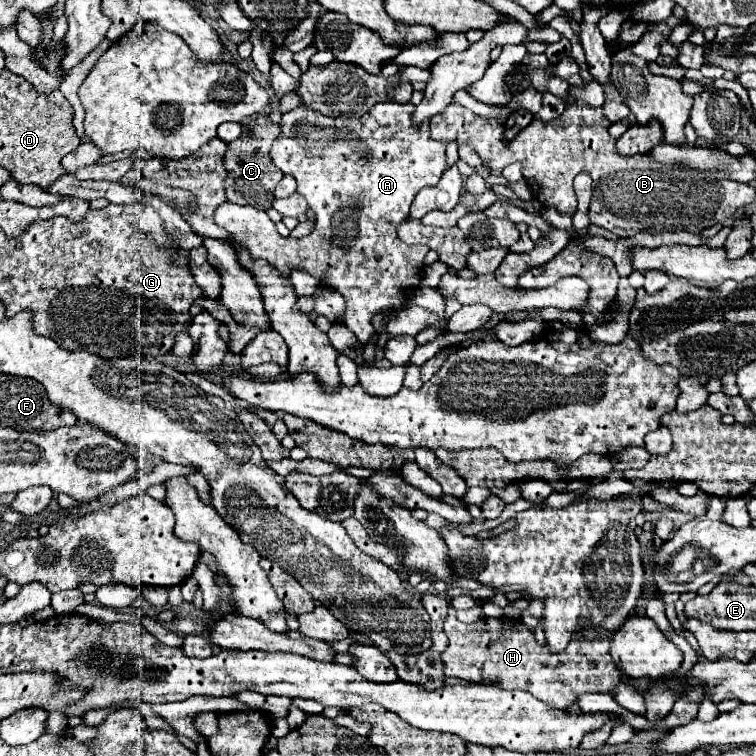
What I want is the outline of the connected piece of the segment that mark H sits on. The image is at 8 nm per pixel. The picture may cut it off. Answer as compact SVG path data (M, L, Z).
M453 607L448 610L444 631L449 644L442 653L441 660L445 663L447 677L459 677L465 681L475 681L475 683L497 683L503 689L523 689L557 709L569 709L577 701L577 695L581 693L613 693L615 685L621 683L623 679L623 675L617 673L617 667L611 661L609 639L583 641L581 635L575 635L575 639L569 643L569 647L563 653L551 653L547 647L537 645L533 631L529 631L527 625L523 625L523 621L507 619L505 623L505 619L483 617L475 623L465 624L457 619Z

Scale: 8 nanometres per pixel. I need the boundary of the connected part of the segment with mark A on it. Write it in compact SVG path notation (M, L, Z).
M381 103L381 105L375 105L367 115L363 115L361 119L353 119L353 121L363 121L361 125L345 125L345 127L331 127L331 125L325 125L325 123L315 123L315 113L311 109L293 109L289 113L283 115L281 119L281 135L273 141L271 145L271 159L273 163L281 169L285 175L293 175L295 181L297 181L297 191L299 195L309 203L309 207L315 211L315 229L311 235L307 237L301 237L301 239L293 239L293 237L277 237L275 235L275 227L271 223L271 219L267 217L265 211L255 211L253 207L241 207L241 205L235 205L235 203L221 203L217 209L215 209L215 223L223 229L227 229L231 233L231 237L243 247L249 251L249 255L253 259L265 259L269 261L269 265L273 265L277 271L279 271L279 277L283 281L289 281L291 279L291 271L305 271L309 275L313 275L317 281L321 281L325 287L331 287L335 291L339 291L345 299L345 311L341 315L341 323L353 331L357 337L361 337L361 341L369 341L369 333L373 333L373 316L378 313L388 315L393 313L395 309L393 307L401 307L405 305L407 297L413 293L413 285L417 285L417 281L421 283L421 271L423 271L423 259L429 251L429 247L419 247L419 245L407 245L403 243L399 237L397 237L397 225L401 221L405 221L409 217L409 207L411 207L411 201L413 197L427 185L437 185L437 181L441 179L443 171L445 171L445 147L439 145L437 141L433 141L429 137L429 121L425 121L425 125L421 125L421 129L413 129L413 125L409 125L409 113L413 113L413 105L407 103L407 105L397 105L397 103Z

